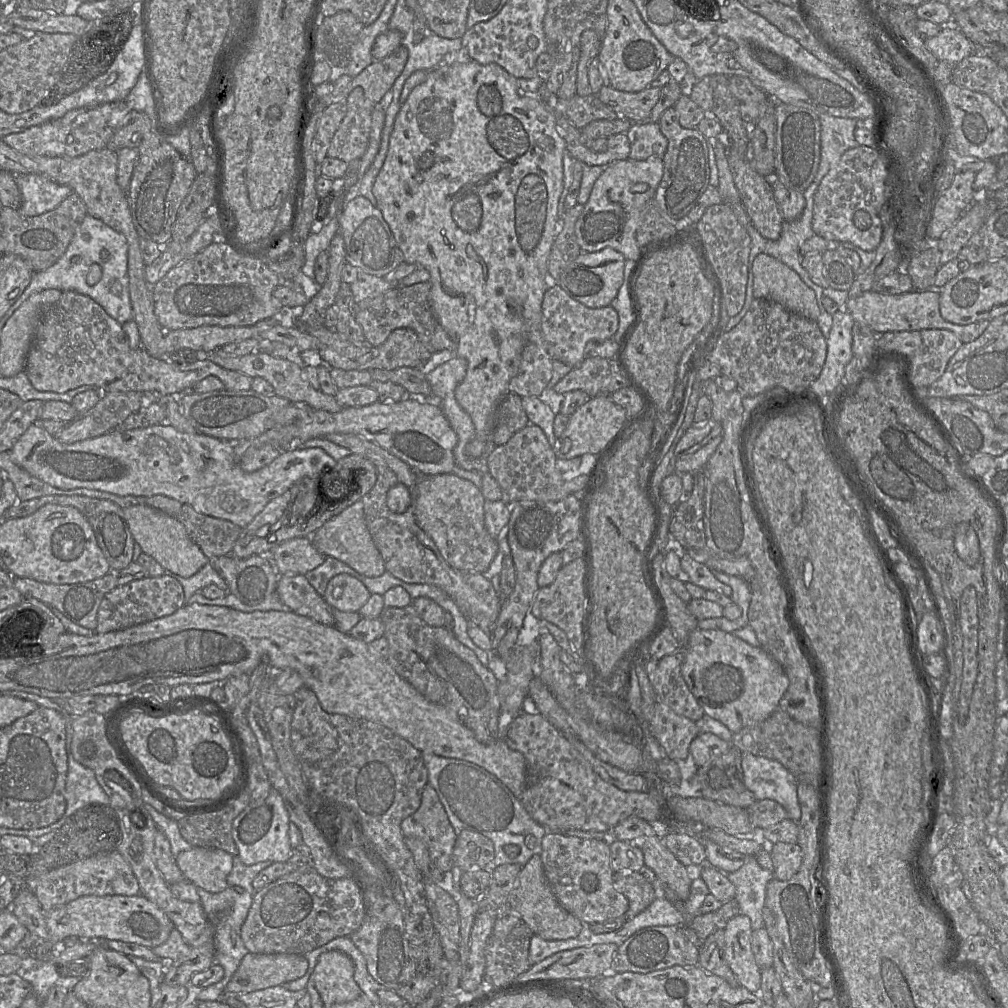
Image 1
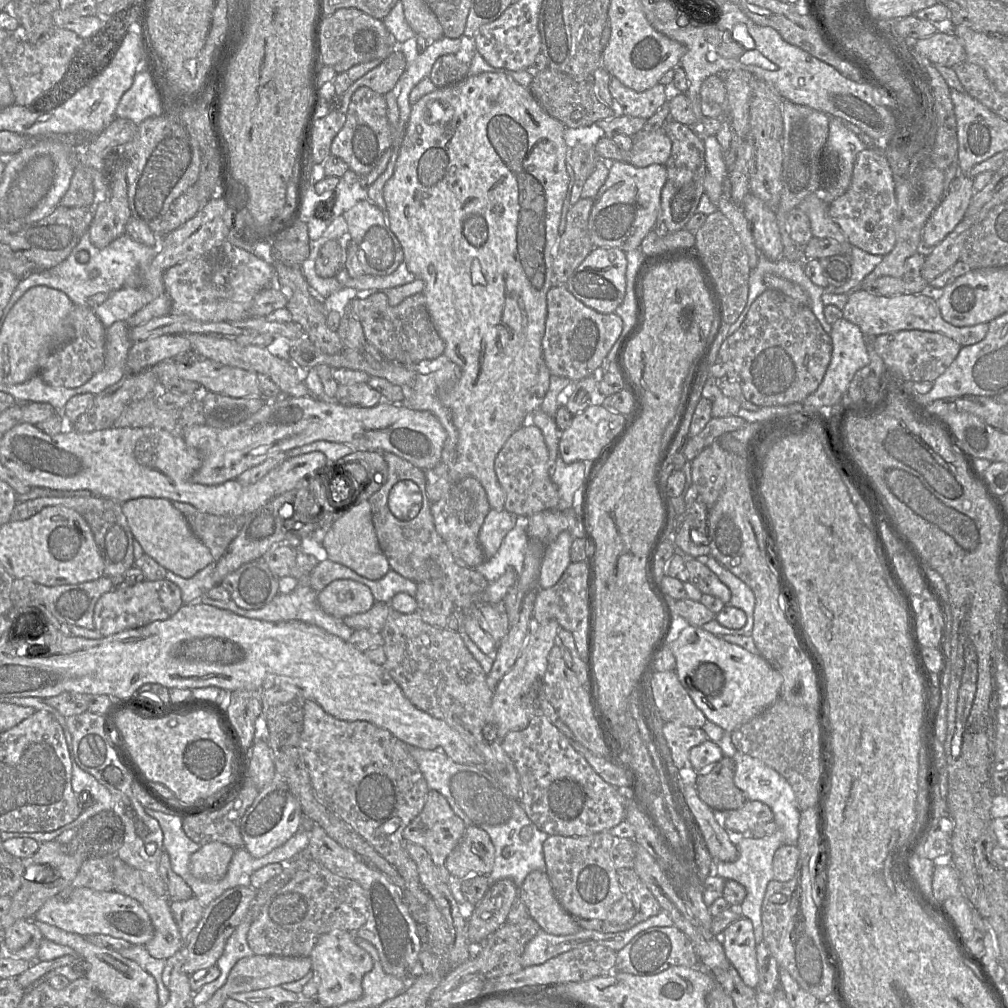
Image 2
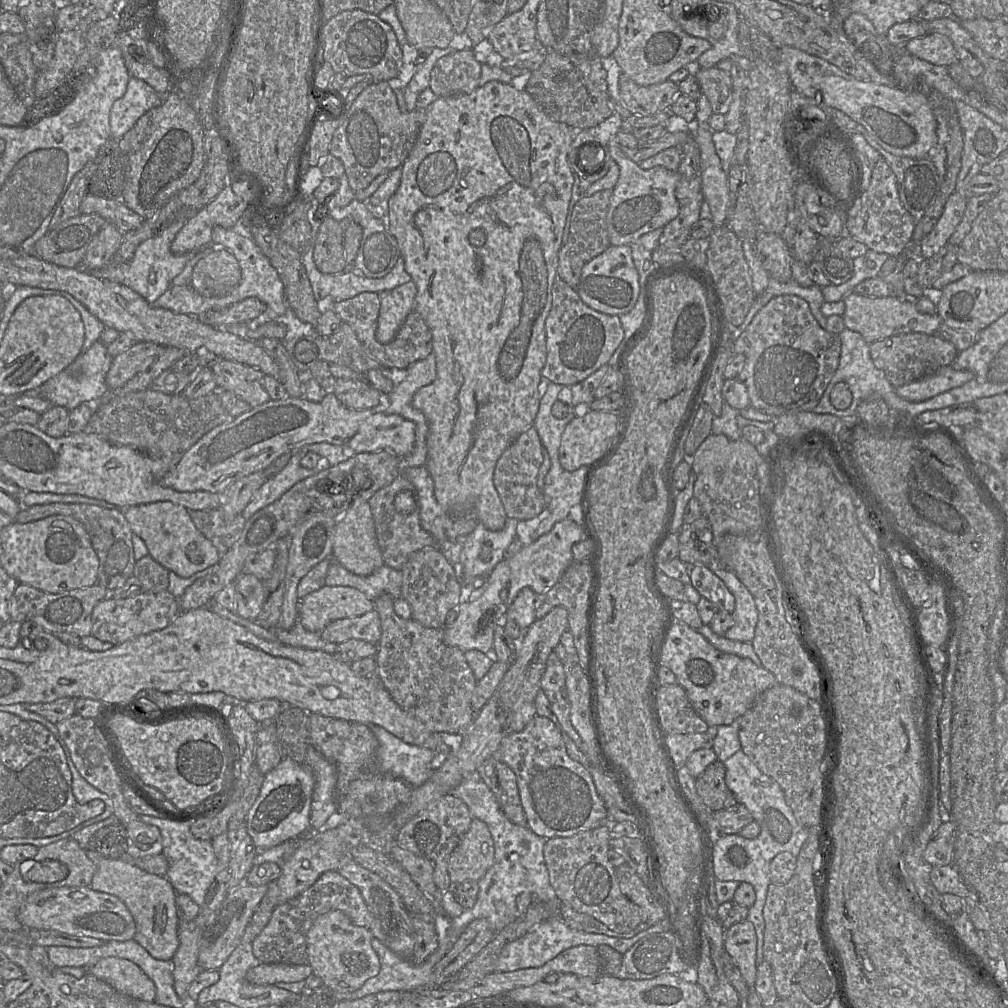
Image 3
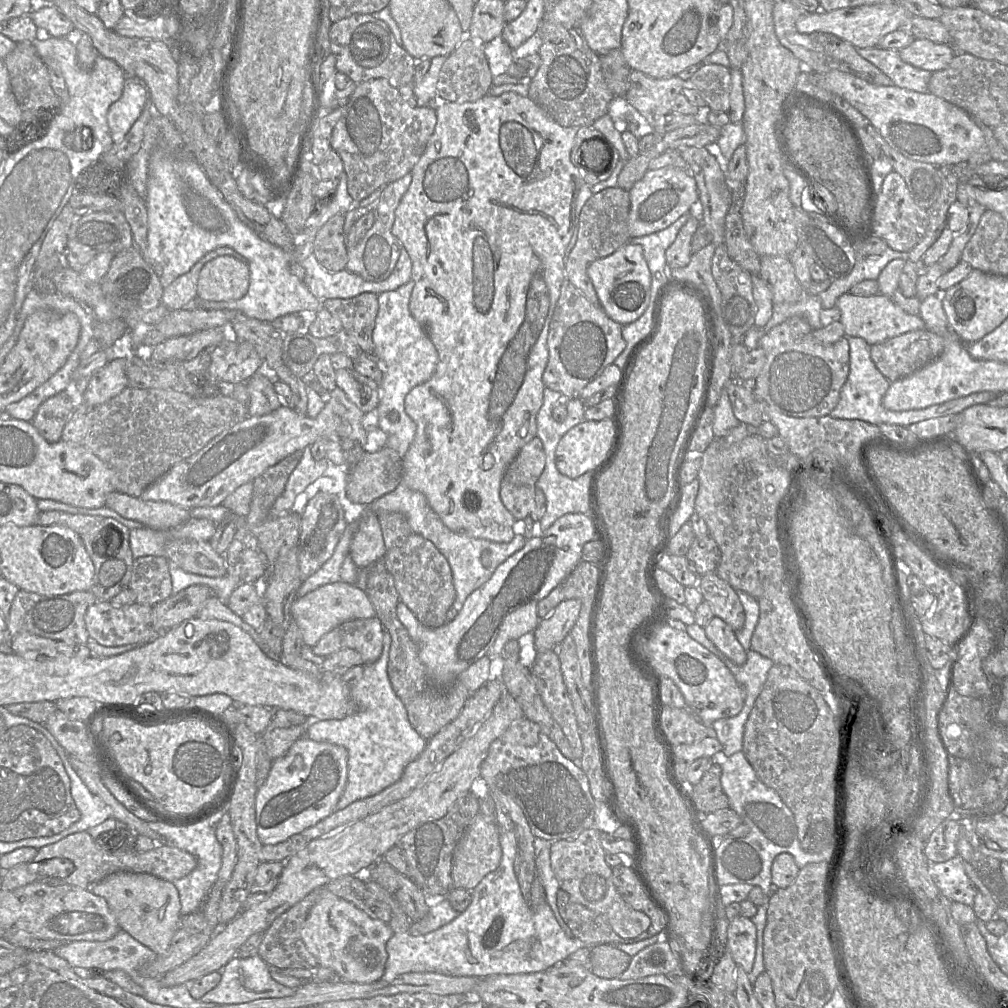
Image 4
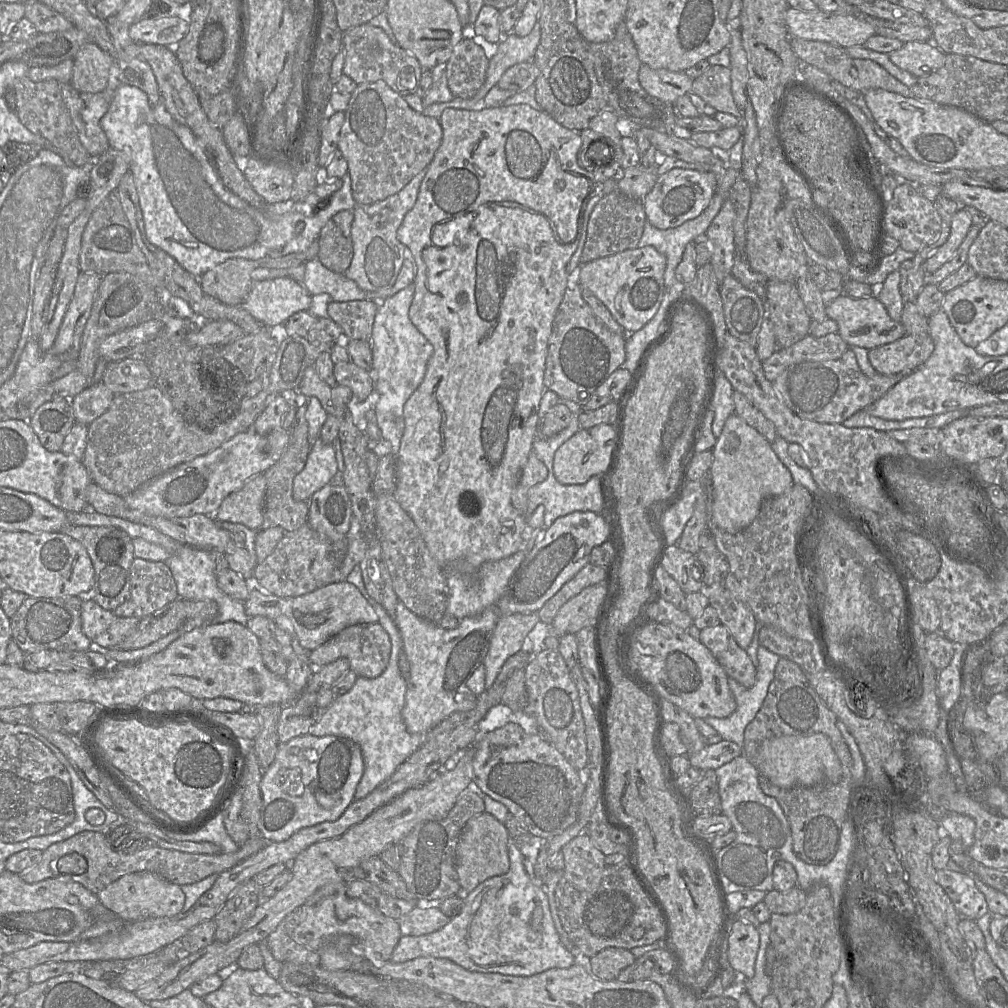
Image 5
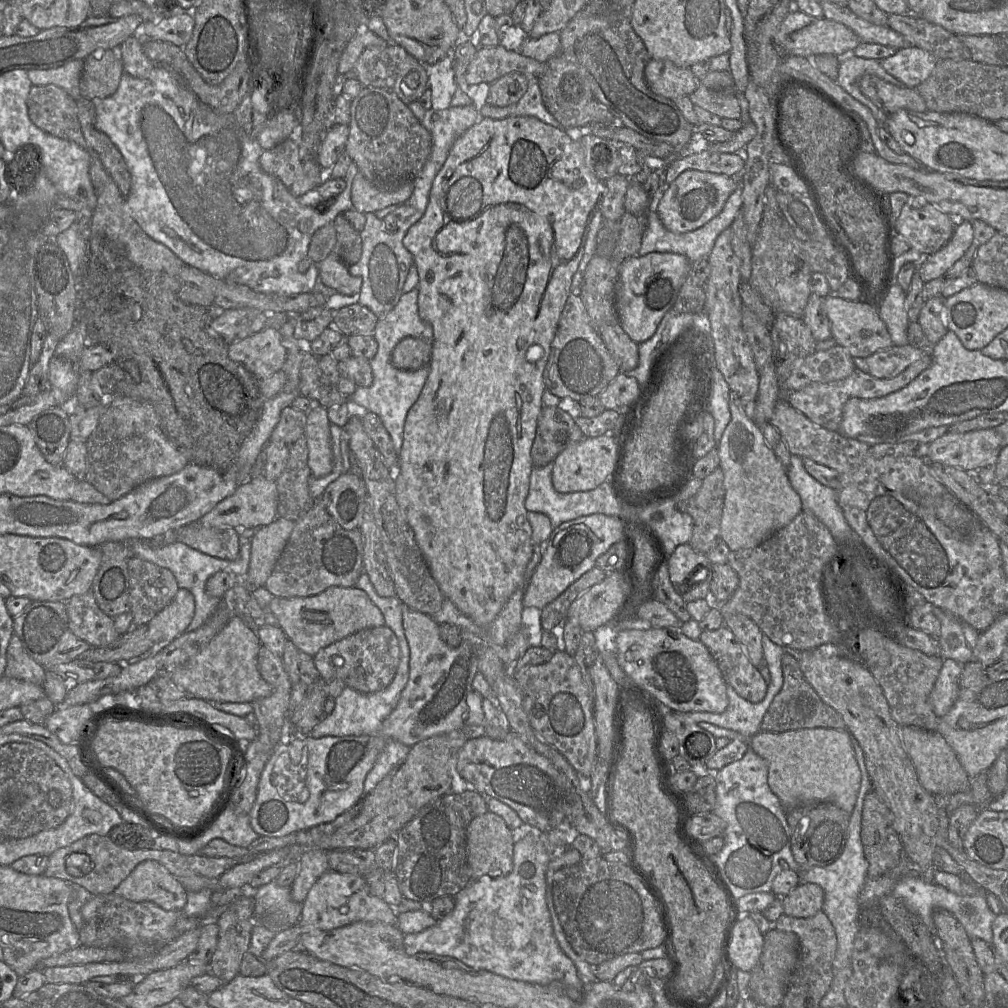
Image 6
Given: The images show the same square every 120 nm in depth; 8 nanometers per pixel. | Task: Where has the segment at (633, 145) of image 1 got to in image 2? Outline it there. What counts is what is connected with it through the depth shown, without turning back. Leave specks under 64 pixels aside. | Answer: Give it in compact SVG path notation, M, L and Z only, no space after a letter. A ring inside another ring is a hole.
M663 128L658 131L641 131L632 136L633 145L630 150L630 164L635 167L646 167L651 164L665 165L672 142Z

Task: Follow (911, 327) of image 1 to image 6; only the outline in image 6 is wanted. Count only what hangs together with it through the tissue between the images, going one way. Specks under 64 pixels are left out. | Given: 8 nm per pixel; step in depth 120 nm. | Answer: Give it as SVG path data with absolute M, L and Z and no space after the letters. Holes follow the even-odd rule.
M829 294L824 297L824 307L831 326L831 334L836 344L848 350L852 357L867 358L868 356L893 346L892 339L878 310L857 301L843 299Z

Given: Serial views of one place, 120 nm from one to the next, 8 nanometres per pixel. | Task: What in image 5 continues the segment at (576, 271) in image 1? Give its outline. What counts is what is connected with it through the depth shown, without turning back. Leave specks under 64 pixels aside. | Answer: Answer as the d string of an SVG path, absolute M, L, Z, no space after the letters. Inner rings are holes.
M644 246L581 264L577 281L581 289L591 291L606 306L627 335L644 327L658 311L664 296L665 267L665 256L652 246Z

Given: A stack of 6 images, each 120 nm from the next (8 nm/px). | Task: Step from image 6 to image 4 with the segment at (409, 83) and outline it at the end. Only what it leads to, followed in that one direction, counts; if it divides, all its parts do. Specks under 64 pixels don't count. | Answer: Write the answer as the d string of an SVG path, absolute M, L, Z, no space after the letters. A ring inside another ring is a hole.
M353 14L332 24L330 33L331 54L336 57L336 71L346 74L359 84L383 78L399 89L413 81L415 59L397 44L389 26L370 14Z

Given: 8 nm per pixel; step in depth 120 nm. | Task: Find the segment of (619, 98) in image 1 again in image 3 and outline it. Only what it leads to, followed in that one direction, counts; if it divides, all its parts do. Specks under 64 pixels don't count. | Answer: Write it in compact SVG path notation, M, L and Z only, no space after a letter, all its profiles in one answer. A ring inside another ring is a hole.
M623 72L620 73L619 96L632 115L650 116L660 111L669 111L678 94L678 84L668 79L662 83L640 86Z

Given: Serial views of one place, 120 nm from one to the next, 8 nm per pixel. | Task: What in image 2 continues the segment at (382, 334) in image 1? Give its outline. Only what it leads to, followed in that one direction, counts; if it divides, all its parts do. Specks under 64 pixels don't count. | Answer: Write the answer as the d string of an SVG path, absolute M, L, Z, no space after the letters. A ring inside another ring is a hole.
M378 291L352 299L347 309L361 323L366 340L389 361L413 365L425 359L435 359L444 353L445 343L431 321L422 292L405 298L397 306L390 306L386 294Z

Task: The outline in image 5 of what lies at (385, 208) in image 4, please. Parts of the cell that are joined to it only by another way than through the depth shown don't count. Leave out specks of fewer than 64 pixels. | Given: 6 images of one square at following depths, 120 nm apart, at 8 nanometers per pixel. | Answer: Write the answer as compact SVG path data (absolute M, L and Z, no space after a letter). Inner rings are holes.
M426 170L421 171L396 195L390 196L389 208L392 212L383 226L373 223L371 216L359 206L359 231L356 231L356 238L353 237L353 259L344 274L361 289L371 292L390 289L396 282L404 260L412 258L409 248L398 240L397 230L407 212L415 205L425 174Z

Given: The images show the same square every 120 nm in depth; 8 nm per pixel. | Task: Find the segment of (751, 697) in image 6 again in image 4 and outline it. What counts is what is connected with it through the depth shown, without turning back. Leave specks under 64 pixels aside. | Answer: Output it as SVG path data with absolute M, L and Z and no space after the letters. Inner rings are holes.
M715 616L704 628L708 639L732 662L745 664L747 654L735 636L735 631L722 619Z

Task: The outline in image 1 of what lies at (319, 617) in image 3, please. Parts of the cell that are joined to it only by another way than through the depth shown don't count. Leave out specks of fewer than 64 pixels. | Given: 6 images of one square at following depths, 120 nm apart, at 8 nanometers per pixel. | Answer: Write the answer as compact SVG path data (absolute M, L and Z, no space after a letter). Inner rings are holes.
M342 573L329 581L324 600L332 609L359 612L370 596L370 591L359 579Z

